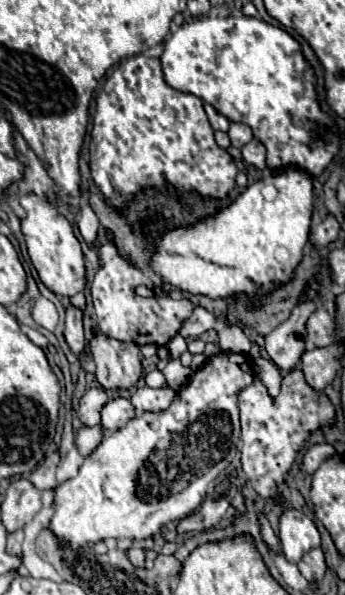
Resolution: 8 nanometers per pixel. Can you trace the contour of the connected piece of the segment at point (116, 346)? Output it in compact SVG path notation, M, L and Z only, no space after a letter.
M94 335L90 355L96 361L96 379L104 389L128 391L144 377L142 355L136 343L116 341L104 335Z

